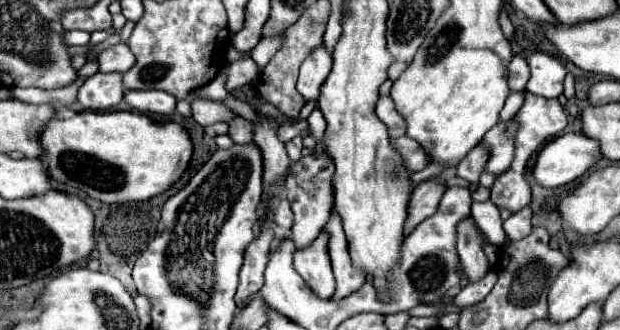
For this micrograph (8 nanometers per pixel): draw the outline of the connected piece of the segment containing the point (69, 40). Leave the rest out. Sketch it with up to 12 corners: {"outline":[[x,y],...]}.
{"outline":[[72,30],[64,34],[68,46],[86,46],[90,34],[82,30]]}

